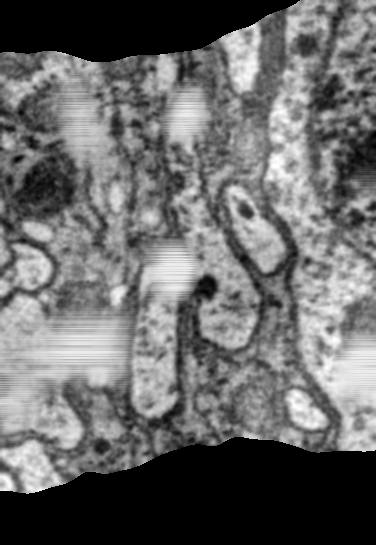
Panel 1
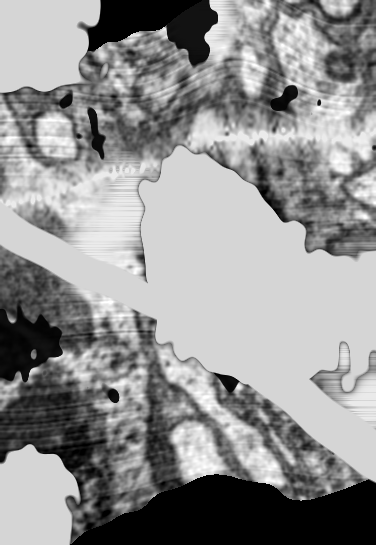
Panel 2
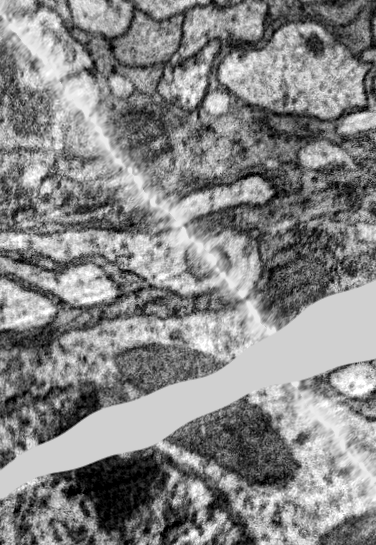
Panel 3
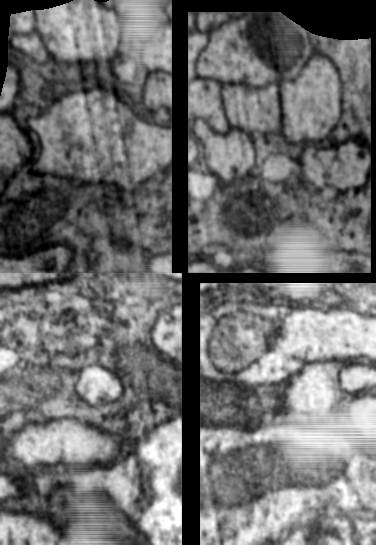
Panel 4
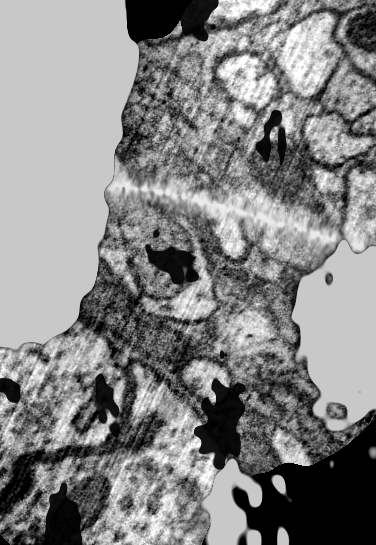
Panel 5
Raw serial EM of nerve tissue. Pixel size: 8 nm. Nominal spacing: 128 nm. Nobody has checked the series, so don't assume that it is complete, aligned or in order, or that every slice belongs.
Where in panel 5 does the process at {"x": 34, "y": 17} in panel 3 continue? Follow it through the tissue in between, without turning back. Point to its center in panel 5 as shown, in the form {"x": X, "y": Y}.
{"x": 244, "y": 77}

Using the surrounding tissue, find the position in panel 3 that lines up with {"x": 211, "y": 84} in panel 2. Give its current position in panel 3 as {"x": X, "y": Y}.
{"x": 322, "y": 181}

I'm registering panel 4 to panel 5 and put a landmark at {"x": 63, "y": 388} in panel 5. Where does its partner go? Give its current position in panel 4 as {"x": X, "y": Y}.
{"x": 225, "y": 501}

